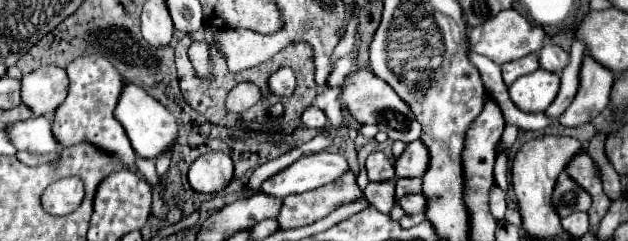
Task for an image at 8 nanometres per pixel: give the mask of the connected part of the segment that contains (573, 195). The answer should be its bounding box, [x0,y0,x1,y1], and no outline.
[553,173,591,217]

